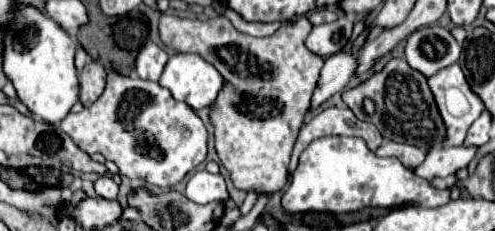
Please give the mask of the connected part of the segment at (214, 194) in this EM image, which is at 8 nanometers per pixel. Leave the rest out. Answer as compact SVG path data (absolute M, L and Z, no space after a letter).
M205 169L195 171L189 177L185 195L199 205L205 205L205 203L211 203L211 201L221 201L225 205L225 209L235 209L237 207L237 203L233 201L233 197L227 191L223 175L221 173L213 175Z

